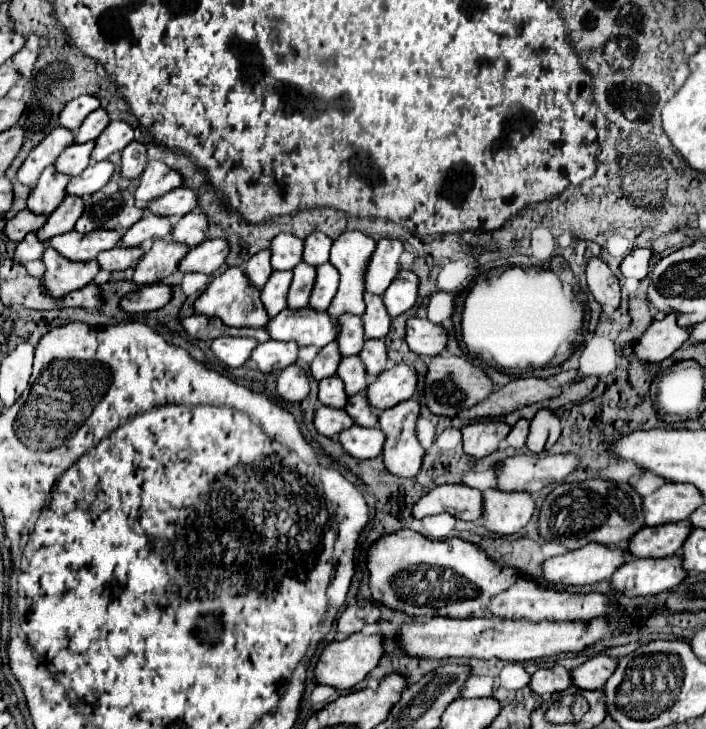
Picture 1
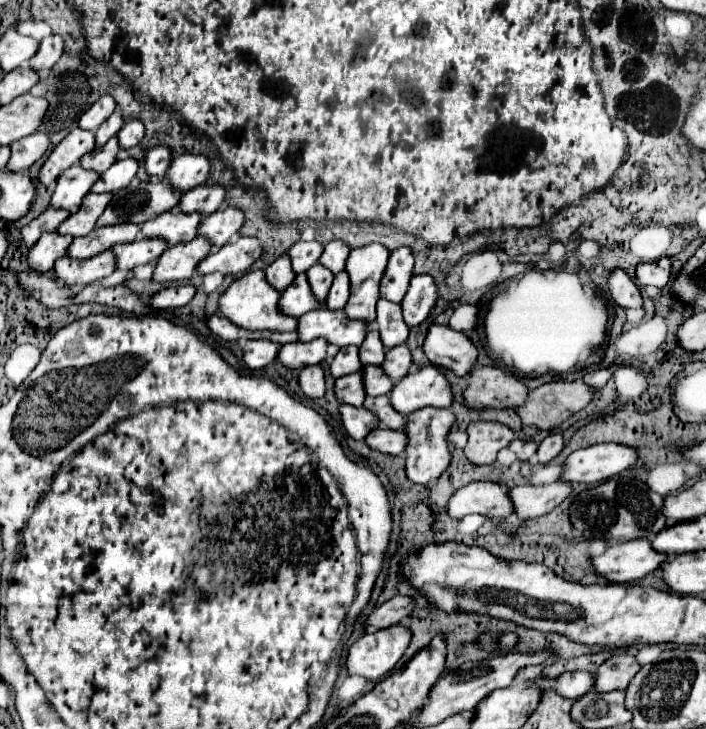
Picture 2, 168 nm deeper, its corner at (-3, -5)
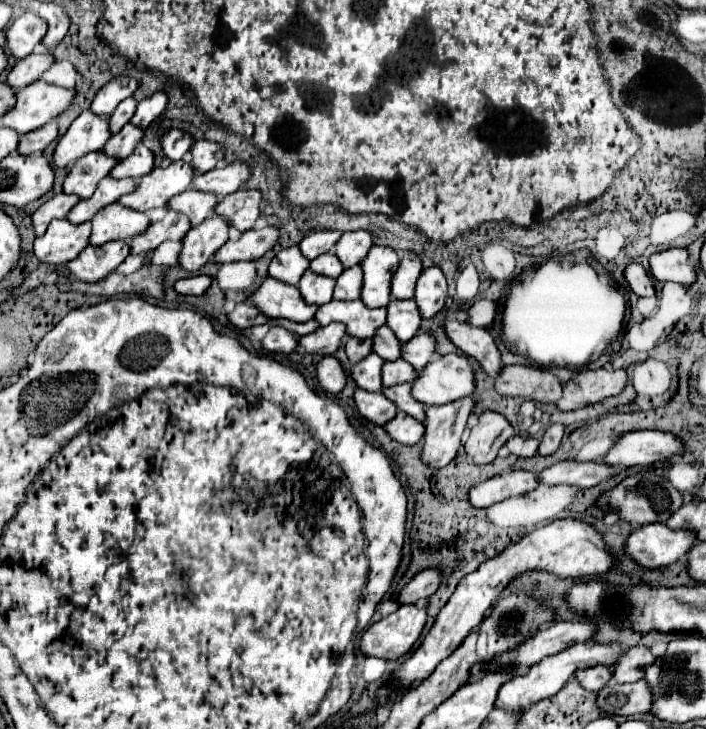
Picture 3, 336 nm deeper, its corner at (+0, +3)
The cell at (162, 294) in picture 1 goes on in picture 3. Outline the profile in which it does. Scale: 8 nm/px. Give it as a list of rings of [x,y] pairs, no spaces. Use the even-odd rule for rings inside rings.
[[[194,275],[194,277],[188,277],[188,279],[176,281],[174,287],[182,295],[204,295],[208,291],[210,283],[212,283],[210,275]]]

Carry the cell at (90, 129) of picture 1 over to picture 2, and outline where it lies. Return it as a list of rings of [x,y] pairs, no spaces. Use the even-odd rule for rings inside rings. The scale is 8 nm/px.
[[[117,109],[105,123],[101,123],[101,127],[95,131],[95,141],[97,147],[105,145],[105,141],[109,141],[111,137],[115,137],[119,133],[119,129],[123,127],[123,119],[121,119],[121,111]]]

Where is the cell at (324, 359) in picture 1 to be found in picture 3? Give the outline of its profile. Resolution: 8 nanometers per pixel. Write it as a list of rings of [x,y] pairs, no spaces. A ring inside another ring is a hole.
[[[348,337],[348,341],[346,341],[346,353],[348,353],[348,359],[350,359],[352,363],[362,361],[366,355],[372,353],[372,339]]]

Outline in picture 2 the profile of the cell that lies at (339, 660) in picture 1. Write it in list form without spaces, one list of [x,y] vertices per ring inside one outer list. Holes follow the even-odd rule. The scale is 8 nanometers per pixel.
[[[403,625],[365,633],[357,639],[345,657],[349,675],[361,675],[369,681],[383,679],[405,653],[411,641],[411,631]]]

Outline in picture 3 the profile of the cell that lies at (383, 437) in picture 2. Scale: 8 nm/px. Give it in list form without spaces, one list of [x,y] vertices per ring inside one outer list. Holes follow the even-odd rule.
[[[398,411],[394,421],[388,421],[384,429],[390,433],[390,437],[394,437],[394,441],[402,445],[414,445],[424,437],[424,423],[402,411]]]

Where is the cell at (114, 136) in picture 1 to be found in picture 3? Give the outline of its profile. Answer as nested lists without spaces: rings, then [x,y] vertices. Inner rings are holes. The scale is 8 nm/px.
[[[158,91],[146,99],[142,99],[138,103],[138,109],[136,109],[136,115],[132,117],[132,123],[138,125],[138,127],[148,127],[156,117],[160,117],[164,113],[168,105],[168,95],[164,91]]]

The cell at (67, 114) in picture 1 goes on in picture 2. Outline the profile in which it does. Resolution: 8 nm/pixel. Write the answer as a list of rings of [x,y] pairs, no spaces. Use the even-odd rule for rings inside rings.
[[[105,95],[101,97],[95,105],[91,105],[81,117],[79,117],[79,127],[87,129],[87,131],[95,131],[113,111],[115,111],[115,99]]]

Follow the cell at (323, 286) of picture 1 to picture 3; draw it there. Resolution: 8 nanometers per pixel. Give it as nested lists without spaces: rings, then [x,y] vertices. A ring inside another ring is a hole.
[[[350,267],[342,273],[342,277],[336,279],[336,289],[334,289],[334,299],[340,301],[354,301],[360,299],[362,293],[362,267]]]

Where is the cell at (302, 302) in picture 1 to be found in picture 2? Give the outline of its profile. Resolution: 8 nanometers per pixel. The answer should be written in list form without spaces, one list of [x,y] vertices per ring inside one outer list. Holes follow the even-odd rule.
[[[317,263],[311,269],[307,269],[307,281],[311,285],[311,291],[313,291],[315,299],[325,301],[325,297],[329,293],[329,287],[331,287],[331,281],[333,281],[333,273]]]

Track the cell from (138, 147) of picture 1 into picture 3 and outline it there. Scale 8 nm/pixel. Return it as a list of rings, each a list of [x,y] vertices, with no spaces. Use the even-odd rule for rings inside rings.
[[[172,129],[168,131],[164,137],[162,137],[162,149],[164,149],[164,155],[172,161],[178,161],[182,159],[182,155],[186,151],[190,151],[190,147],[194,145],[194,137],[190,133],[184,133],[180,129]]]

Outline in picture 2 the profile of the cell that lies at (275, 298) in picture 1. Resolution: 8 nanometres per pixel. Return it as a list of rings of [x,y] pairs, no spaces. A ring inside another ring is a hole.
[[[299,273],[295,281],[285,291],[281,291],[279,311],[285,313],[287,317],[299,317],[301,313],[307,313],[309,309],[319,309],[319,307],[325,307],[325,303],[313,301],[313,293],[309,289],[305,273]]]

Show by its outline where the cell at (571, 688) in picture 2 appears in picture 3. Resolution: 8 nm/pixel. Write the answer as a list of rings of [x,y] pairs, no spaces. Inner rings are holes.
[[[596,665],[594,669],[584,669],[578,673],[578,683],[590,691],[600,691],[610,679],[612,679],[612,669],[604,665]]]

